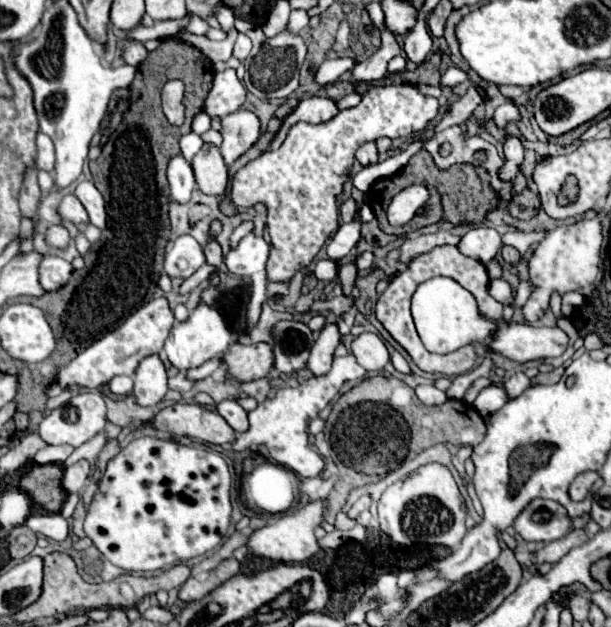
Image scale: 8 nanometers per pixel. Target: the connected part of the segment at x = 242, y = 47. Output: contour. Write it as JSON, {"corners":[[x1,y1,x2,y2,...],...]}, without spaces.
{"corners":[[238,34,232,56,236,56,238,60,246,60,248,54,250,54,250,50,252,50,252,42,250,42,250,38,248,38,246,34]]}

